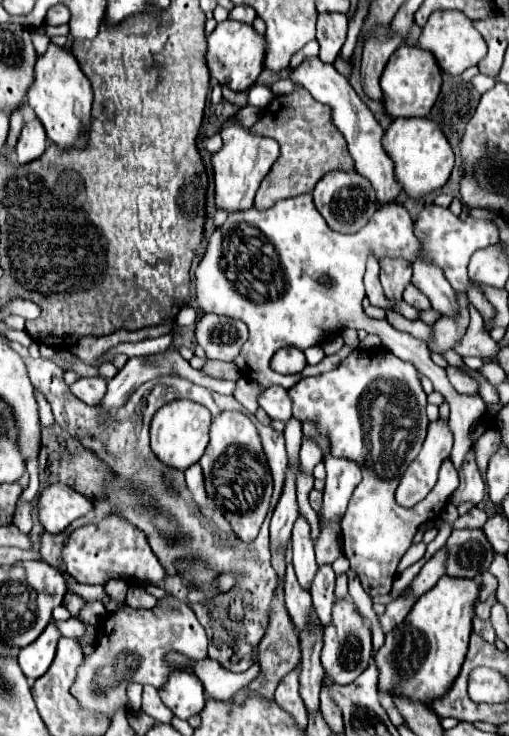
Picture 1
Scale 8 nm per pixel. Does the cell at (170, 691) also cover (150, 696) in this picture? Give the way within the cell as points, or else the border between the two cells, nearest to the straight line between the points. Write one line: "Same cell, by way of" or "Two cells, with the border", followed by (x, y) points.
Two cells, with the border (158, 688), (160, 699), (162, 699), (166, 707), (169, 707), (172, 710), (172, 713), (175, 716)

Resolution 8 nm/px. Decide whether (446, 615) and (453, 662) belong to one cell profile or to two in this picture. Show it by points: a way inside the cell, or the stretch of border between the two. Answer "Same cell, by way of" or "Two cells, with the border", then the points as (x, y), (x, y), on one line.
Same cell, by way of (444, 640)

